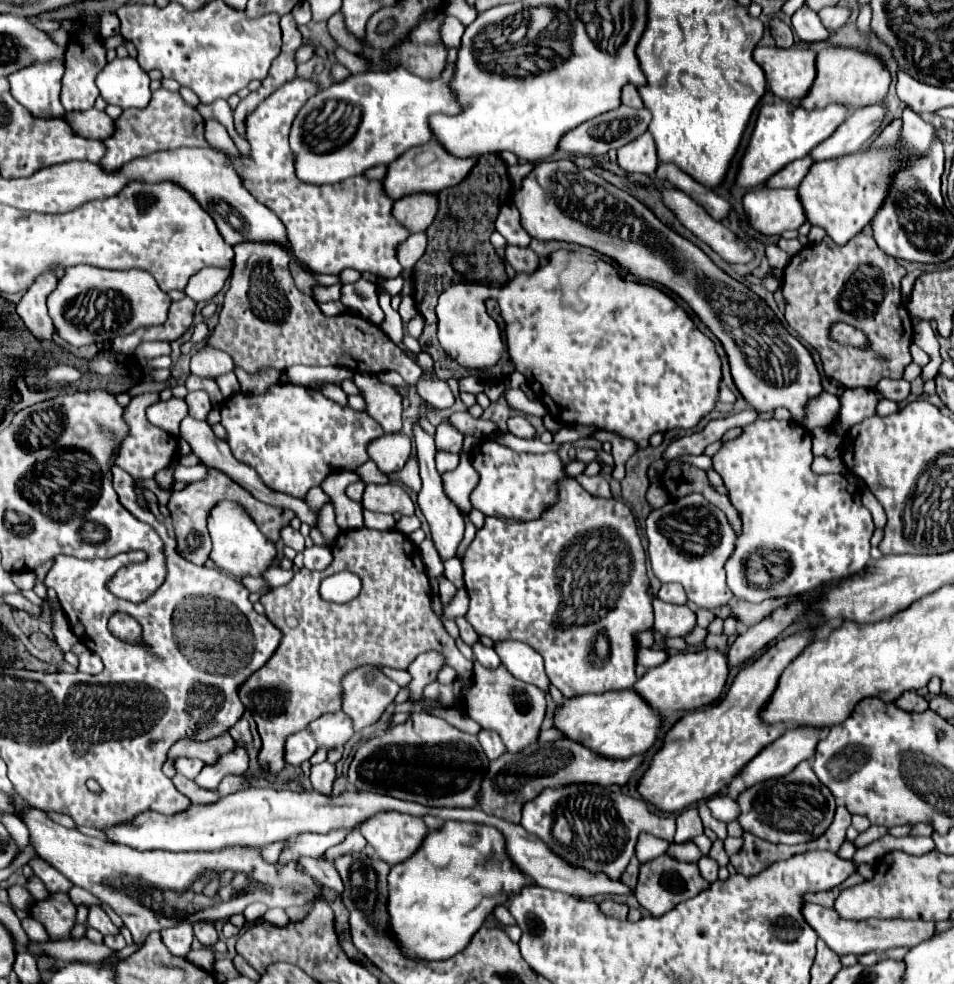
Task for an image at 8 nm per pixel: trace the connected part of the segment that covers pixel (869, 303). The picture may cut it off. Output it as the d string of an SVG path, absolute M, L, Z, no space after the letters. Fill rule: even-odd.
M860 233L846 245L836 245L830 237L824 237L816 245L806 245L790 259L782 281L782 293L788 301L786 321L800 339L820 353L826 377L842 381L846 387L868 389L878 379L902 377L904 367L912 361L908 351L912 343L912 319L900 299L900 279L904 275L906 269L886 255L866 233ZM838 321L862 329L870 339L870 347L856 349L830 341L828 329Z

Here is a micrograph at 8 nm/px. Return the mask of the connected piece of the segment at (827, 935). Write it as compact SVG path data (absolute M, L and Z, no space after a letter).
M804 903L802 917L816 931L818 939L822 939L838 955L848 955L848 953L864 955L870 951L884 953L892 947L914 947L918 945L918 941L926 941L926 937L934 935L934 923L930 921L904 921L904 919L848 921L848 919L842 919L834 909L826 909L816 903Z

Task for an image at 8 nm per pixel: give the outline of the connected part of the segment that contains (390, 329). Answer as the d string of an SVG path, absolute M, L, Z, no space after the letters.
M382 291L382 295L378 295L380 297L380 307L382 307L382 311L386 313L386 321L380 325L384 331L386 331L386 335L416 363L416 353L414 351L410 351L404 343L402 343L402 337L404 337L404 329L402 329L402 319L400 319L400 315L398 315L398 311L394 311L392 307L390 307L390 293L386 293L386 291Z

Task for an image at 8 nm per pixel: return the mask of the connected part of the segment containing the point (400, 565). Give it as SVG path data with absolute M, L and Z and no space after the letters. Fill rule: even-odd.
M310 529L310 537L314 545L330 547L332 551L332 563L324 571L310 571L300 569L294 573L292 581L284 587L276 587L270 593L266 593L260 603L266 609L266 617L282 629L284 637L276 653L270 657L270 661L254 671L240 687L240 701L250 709L260 737L262 737L262 751L260 761L270 767L270 771L280 771L284 761L284 743L290 733L296 733L304 729L310 721L318 719L320 715L340 711L340 679L342 673L348 669L354 669L362 663L376 663L380 667L392 667L392 669L408 669L408 665L426 651L440 651L446 657L446 665L454 667L458 671L460 679L472 677L472 661L464 659L460 651L454 645L454 639L442 629L442 623L434 615L430 607L430 581L426 575L426 567L420 557L420 549L414 547L414 543L404 537L400 531L372 531L372 529L354 529L354 531L342 531L334 541L328 543L320 535L318 529ZM340 571L352 571L362 579L362 591L356 599L340 605L332 601L324 601L318 593L318 585L324 577L330 577Z

